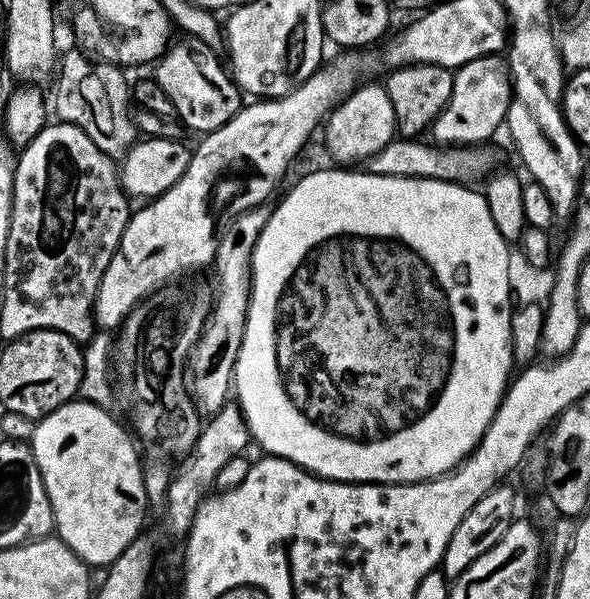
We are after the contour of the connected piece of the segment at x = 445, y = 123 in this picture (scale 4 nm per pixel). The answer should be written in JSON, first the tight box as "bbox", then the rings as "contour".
{"bbox":[431,56,512,146],"contour":[[[489,56],[470,60],[455,71],[448,109],[439,114],[432,123],[431,141],[441,146],[475,146],[487,143],[487,138],[499,126],[501,128],[505,125],[512,96],[512,80],[503,57]]]}

